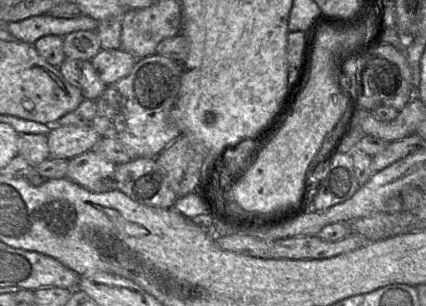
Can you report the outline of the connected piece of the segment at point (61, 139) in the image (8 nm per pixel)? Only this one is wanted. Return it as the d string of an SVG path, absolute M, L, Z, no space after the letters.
M53 125L47 135L50 158L71 159L79 156L90 151L100 138L91 125Z

